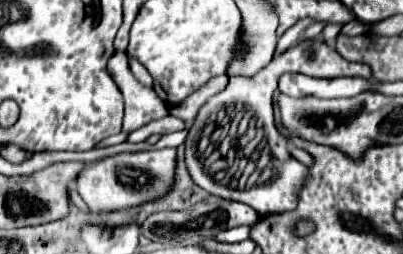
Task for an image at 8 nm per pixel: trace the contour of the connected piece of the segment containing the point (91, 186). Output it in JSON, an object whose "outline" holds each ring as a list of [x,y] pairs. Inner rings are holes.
{"outline":[[[146,150],[146,152],[124,152],[102,158],[76,176],[76,190],[92,210],[116,210],[138,206],[142,202],[164,196],[174,180],[176,150]]]}

